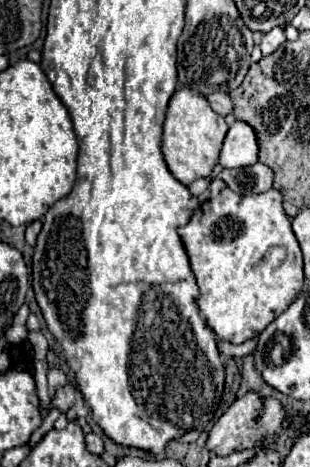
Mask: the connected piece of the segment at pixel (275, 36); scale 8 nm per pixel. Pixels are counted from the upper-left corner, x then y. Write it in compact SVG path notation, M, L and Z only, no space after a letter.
M274 27L272 31L268 31L268 33L262 37L262 43L260 43L262 55L270 55L270 53L274 53L284 41L286 41L286 37L284 37L284 29L282 29L282 27Z

